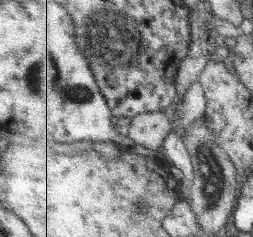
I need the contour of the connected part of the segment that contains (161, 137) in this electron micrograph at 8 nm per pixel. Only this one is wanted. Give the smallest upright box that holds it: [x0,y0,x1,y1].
[126,111,172,151]

